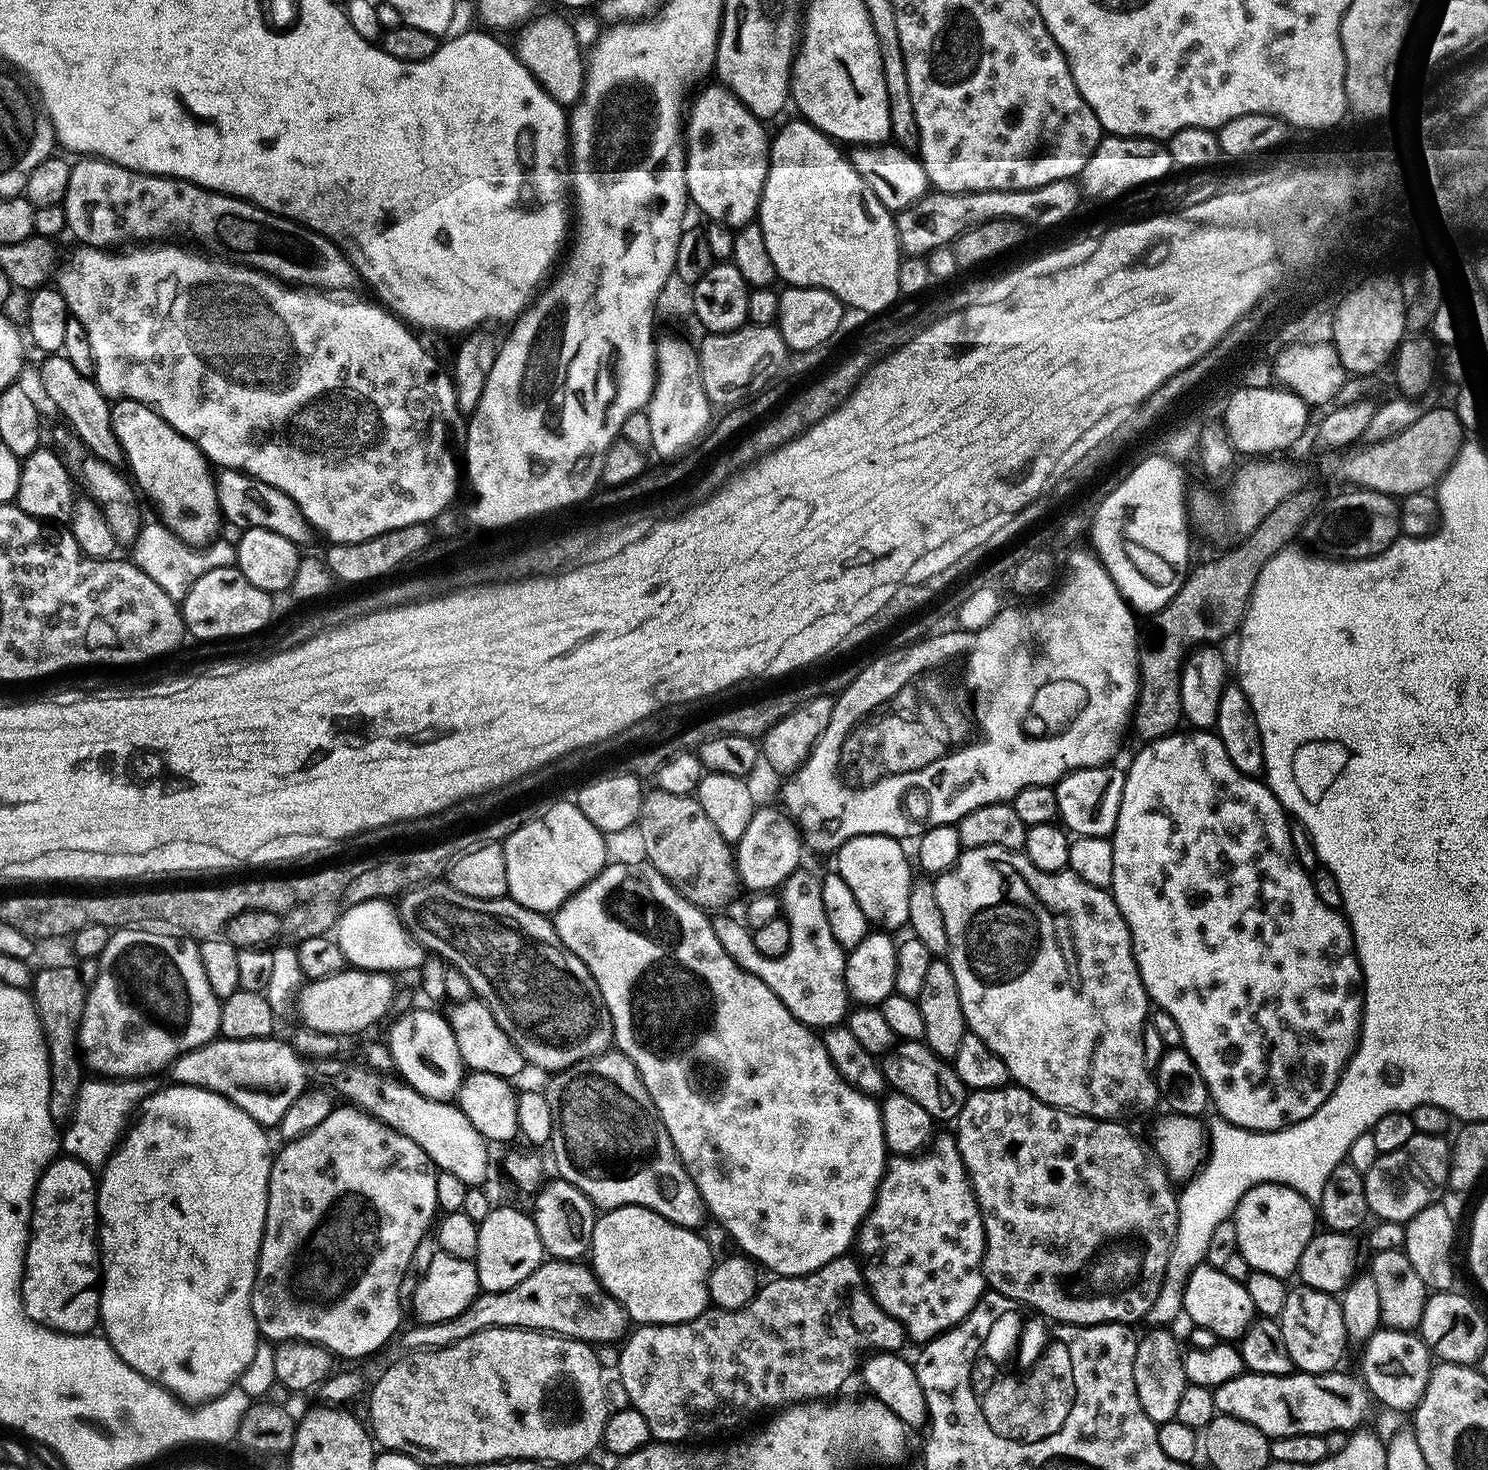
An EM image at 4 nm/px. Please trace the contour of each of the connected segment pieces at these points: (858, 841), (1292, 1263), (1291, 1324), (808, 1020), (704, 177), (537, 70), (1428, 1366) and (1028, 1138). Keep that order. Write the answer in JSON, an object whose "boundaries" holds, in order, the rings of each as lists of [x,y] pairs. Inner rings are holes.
{"boundaries":[[[[866,834],[850,838],[834,854],[834,871],[842,878],[842,882],[846,882],[846,886],[850,886],[862,914],[866,914],[869,925],[880,930],[900,927],[903,929],[910,914],[913,865],[910,863],[909,853],[907,856],[900,844],[903,843],[895,836]]],[[[1259,1184],[1246,1190],[1238,1202],[1234,1219],[1238,1230],[1238,1255],[1246,1258],[1253,1272],[1285,1278],[1299,1269],[1302,1250],[1306,1250],[1318,1231],[1318,1212],[1313,1201],[1285,1184]]],[[[1296,1286],[1286,1298],[1279,1316],[1282,1342],[1290,1354],[1293,1365],[1301,1372],[1331,1372],[1344,1356],[1344,1347],[1350,1344],[1342,1306],[1333,1293]]],[[[804,871],[793,872],[778,892],[783,919],[790,926],[790,950],[778,958],[770,958],[758,954],[751,942],[732,942],[728,944],[728,953],[750,974],[762,978],[798,1022],[813,1030],[823,1030],[843,1025],[850,1011],[846,990],[846,950],[830,930],[826,906],[822,906],[821,877]]],[[[712,82],[709,88],[704,88],[696,96],[696,101],[691,101],[690,107],[686,112],[686,123],[682,128],[682,143],[684,149],[684,177],[686,178],[686,186],[688,187],[689,201],[697,208],[702,215],[708,216],[709,221],[717,224],[725,224],[730,226],[734,230],[741,228],[743,224],[753,223],[757,219],[760,211],[760,199],[762,198],[762,190],[764,189],[764,182],[766,180],[766,174],[768,173],[768,150],[770,147],[770,132],[767,132],[765,125],[754,114],[750,114],[750,110],[746,110],[746,106],[742,106],[742,102],[733,92],[725,88],[723,84],[719,82]]],[[[546,14],[539,20],[525,25],[517,36],[518,44],[514,46],[517,56],[547,93],[565,108],[579,103],[581,91],[584,89],[586,64],[582,48],[575,40],[571,23],[558,16]]],[[[1379,1327],[1368,1340],[1363,1341],[1360,1372],[1364,1387],[1373,1401],[1381,1400],[1396,1412],[1411,1413],[1426,1390],[1426,1382],[1434,1367],[1434,1357],[1415,1331],[1403,1332]]],[[[1005,1086],[1002,1088],[991,1088],[990,1090],[972,1090],[969,1091],[966,1102],[962,1106],[962,1110],[958,1113],[954,1121],[956,1129],[954,1135],[956,1145],[964,1159],[964,1165],[968,1171],[968,1177],[972,1183],[972,1189],[976,1195],[976,1201],[980,1207],[982,1214],[982,1222],[984,1223],[984,1278],[987,1287],[993,1292],[1002,1294],[1006,1298],[1016,1301],[1017,1304],[1025,1309],[1031,1310],[1033,1313],[1041,1316],[1047,1316],[1049,1321],[1057,1324],[1126,1324],[1129,1326],[1135,1325],[1135,1320],[1143,1321],[1148,1315],[1148,1311],[1158,1298],[1158,1294],[1164,1285],[1164,1275],[1166,1268],[1170,1262],[1170,1254],[1172,1253],[1172,1244],[1176,1240],[1176,1231],[1178,1230],[1178,1210],[1180,1209],[1180,1201],[1178,1199],[1177,1189],[1174,1187],[1174,1181],[1168,1175],[1164,1165],[1160,1162],[1160,1157],[1147,1143],[1143,1144],[1130,1129],[1127,1128],[1127,1123],[1117,1122],[1115,1120],[1096,1120],[1092,1116],[1079,1116],[1077,1112],[1069,1112],[1067,1108],[1055,1108],[1046,1102],[1042,1102],[1033,1094],[1027,1092],[1019,1086]]]]}

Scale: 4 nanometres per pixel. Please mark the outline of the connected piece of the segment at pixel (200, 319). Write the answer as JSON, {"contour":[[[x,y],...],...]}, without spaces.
{"contour":[[[156,242],[127,250],[76,246],[69,254],[65,268],[55,273],[54,286],[62,298],[66,298],[71,319],[86,326],[86,338],[90,338],[90,350],[94,350],[94,379],[109,401],[133,400],[150,406],[170,422],[178,434],[198,445],[213,465],[236,468],[282,490],[282,494],[290,494],[298,510],[302,510],[308,527],[319,535],[321,532],[328,544],[357,544],[402,526],[428,524],[451,506],[456,487],[462,484],[458,432],[456,436],[456,427],[462,424],[462,413],[456,401],[456,385],[452,383],[445,365],[443,368],[428,353],[427,346],[409,325],[371,299],[335,300],[332,297],[335,295],[320,290],[294,290],[293,285],[285,284],[275,276],[267,276],[248,264],[232,258],[219,260],[216,256],[203,256],[192,248],[172,243],[176,242]]]}

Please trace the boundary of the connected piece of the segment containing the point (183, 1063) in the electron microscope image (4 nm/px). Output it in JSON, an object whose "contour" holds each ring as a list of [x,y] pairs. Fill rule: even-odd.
{"contour":[[[217,1038],[209,1044],[198,1046],[189,1052],[183,1052],[173,1064],[166,1069],[167,1079],[174,1084],[185,1084],[186,1086],[198,1086],[206,1090],[214,1090],[232,1102],[254,1122],[264,1125],[265,1129],[272,1130],[279,1125],[280,1120],[290,1109],[291,1104],[300,1095],[307,1092],[312,1080],[312,1068],[287,1044],[284,1040],[277,1038],[250,1038],[249,1040],[226,1040]]]}

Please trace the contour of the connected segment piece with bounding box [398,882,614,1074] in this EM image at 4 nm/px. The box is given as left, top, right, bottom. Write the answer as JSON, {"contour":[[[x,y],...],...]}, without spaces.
{"contour":[[[447,882],[420,883],[409,888],[399,897],[398,911],[401,922],[408,928],[410,935],[423,949],[431,953],[433,957],[439,957],[451,967],[457,968],[466,978],[470,978],[473,993],[490,1006],[490,1010],[498,1024],[502,1026],[502,1030],[506,1030],[506,1034],[518,1046],[518,1050],[524,1055],[525,1061],[531,1067],[533,1064],[534,1067],[548,1072],[547,1074],[564,1072],[570,1066],[574,1066],[583,1060],[591,1060],[594,1056],[601,1056],[603,1052],[609,1051],[613,1047],[614,1037],[610,1010],[606,1010],[606,1002],[602,998],[602,990],[598,990],[598,982],[594,982],[594,978],[590,974],[590,970],[582,962],[582,958],[578,958],[578,954],[574,954],[562,942],[562,938],[558,938],[555,923],[545,913],[526,910],[526,906],[522,906],[518,901],[511,898],[503,900],[470,898],[466,894],[454,890],[451,884]]]}

